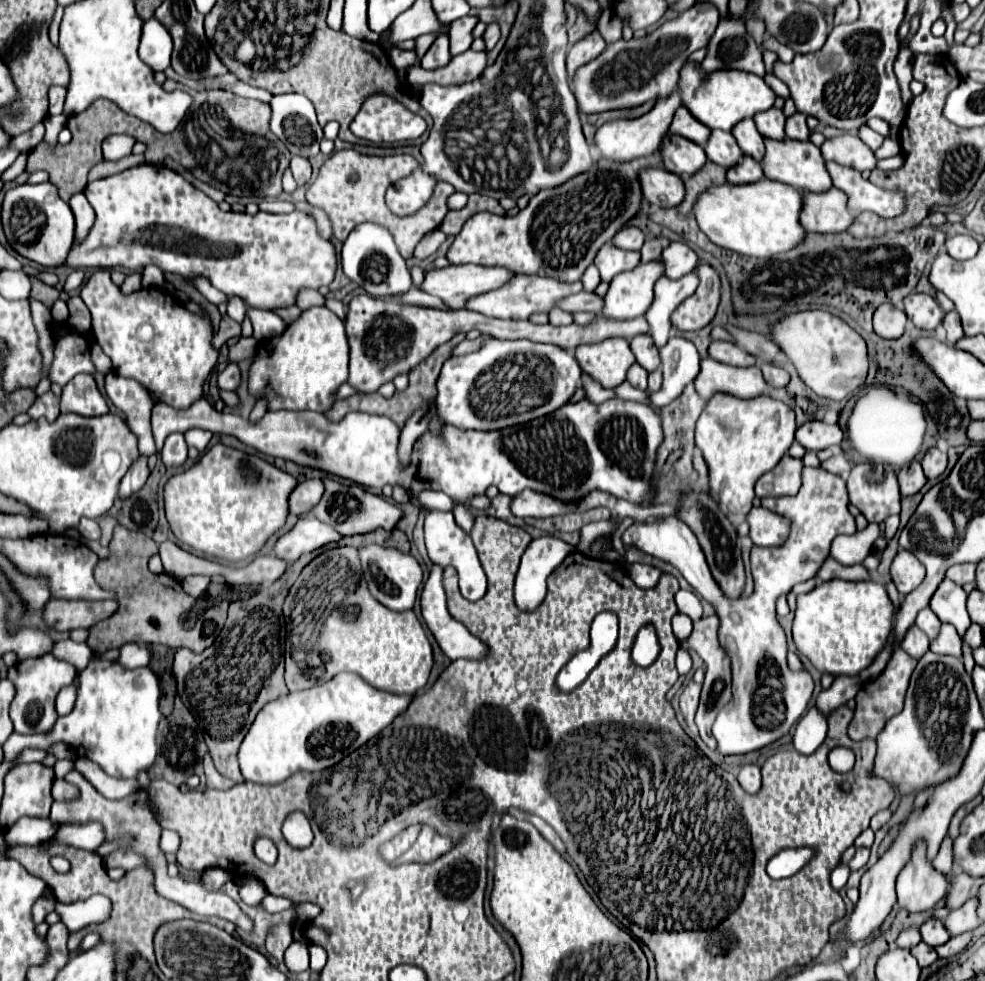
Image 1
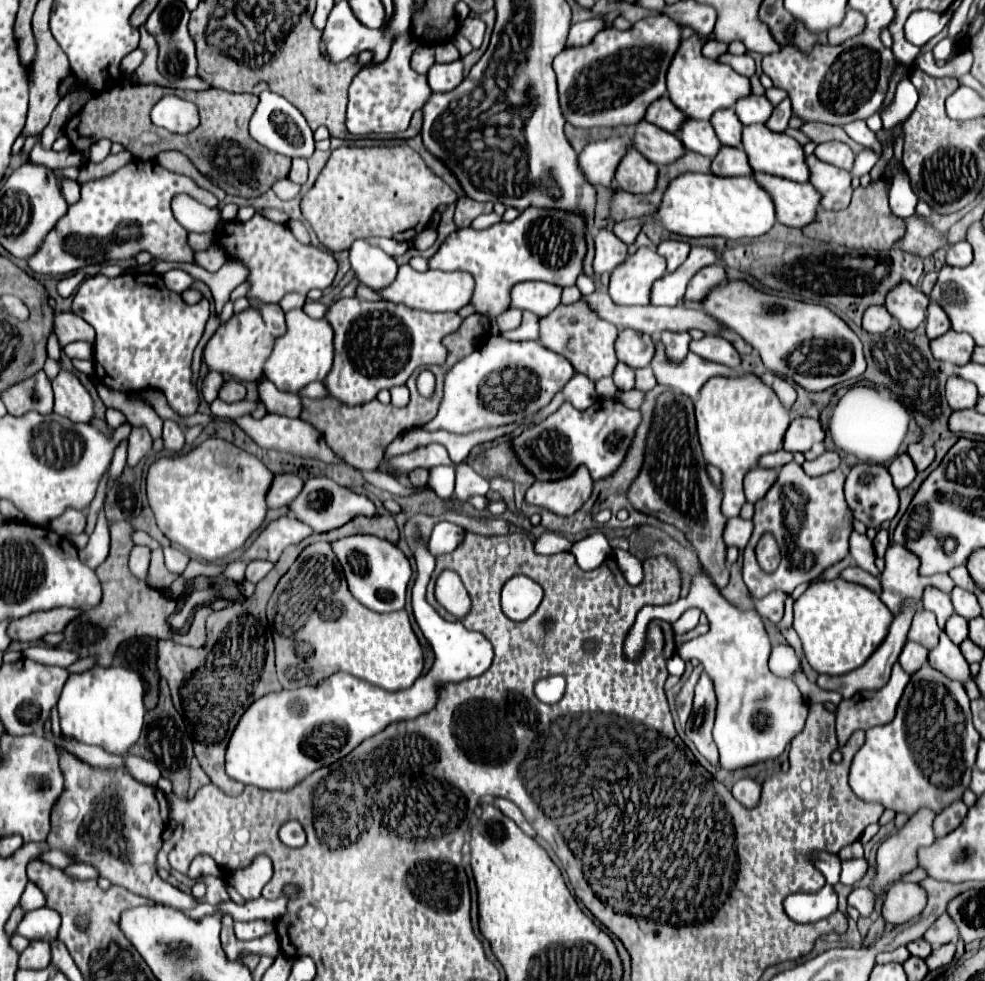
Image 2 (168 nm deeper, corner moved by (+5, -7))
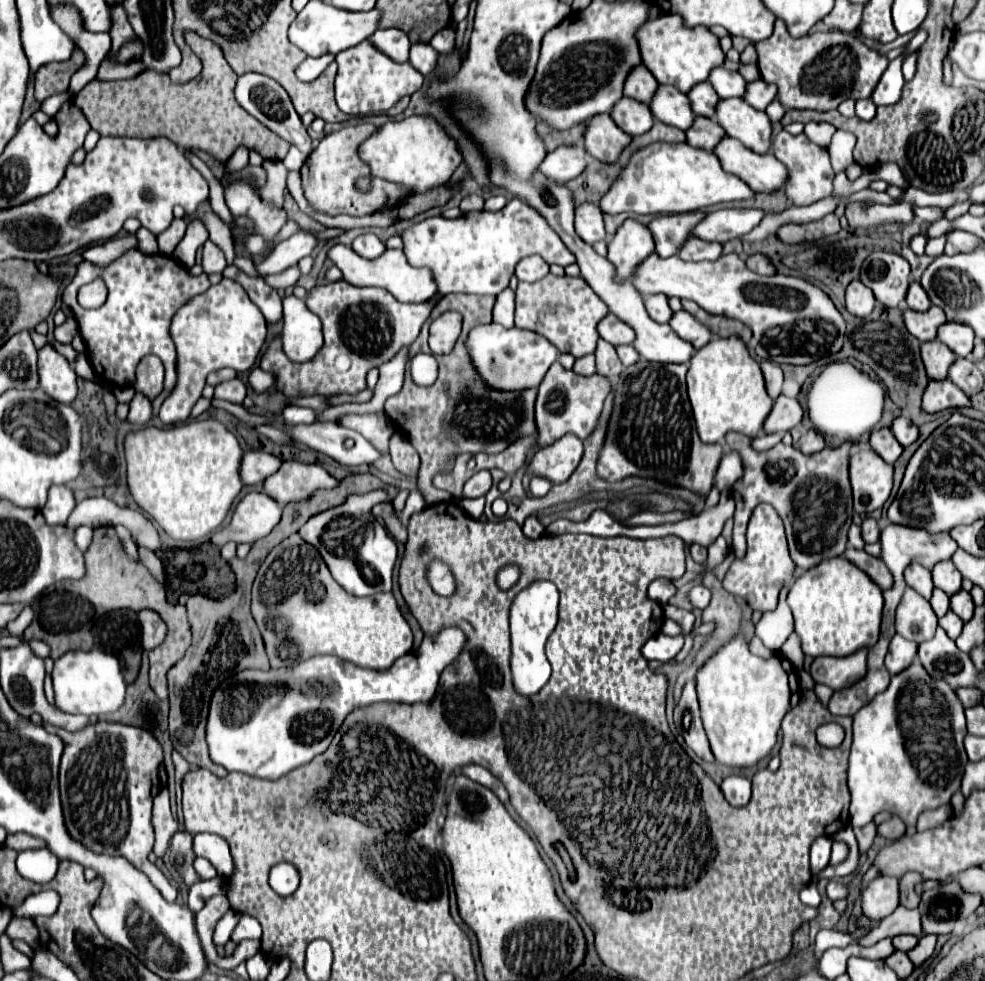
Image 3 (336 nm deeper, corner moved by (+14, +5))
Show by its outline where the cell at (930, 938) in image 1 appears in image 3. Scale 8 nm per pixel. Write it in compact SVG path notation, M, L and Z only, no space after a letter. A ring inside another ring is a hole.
M894 936L892 938L892 944L894 944L896 950L908 952L908 950L912 950L918 944L918 938L916 936Z

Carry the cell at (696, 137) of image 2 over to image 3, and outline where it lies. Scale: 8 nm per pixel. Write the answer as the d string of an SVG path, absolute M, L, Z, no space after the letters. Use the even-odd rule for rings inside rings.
M660 84L650 100L650 110L654 112L654 118L662 120L664 124L676 126L680 130L690 128L690 122L694 120L694 112L690 108L690 102L682 92L676 88Z

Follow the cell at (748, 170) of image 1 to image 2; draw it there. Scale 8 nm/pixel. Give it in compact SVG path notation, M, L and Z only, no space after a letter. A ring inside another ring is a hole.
M721 148L719 156L715 156L711 164L711 172L715 176L751 176L751 166L747 162L747 154L741 148Z

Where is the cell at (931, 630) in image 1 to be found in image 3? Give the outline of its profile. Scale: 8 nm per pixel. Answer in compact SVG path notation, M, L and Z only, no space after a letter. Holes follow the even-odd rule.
M912 588L904 590L904 596L896 608L896 632L906 636L906 640L924 642L930 640L936 632L938 618L930 608L930 602Z

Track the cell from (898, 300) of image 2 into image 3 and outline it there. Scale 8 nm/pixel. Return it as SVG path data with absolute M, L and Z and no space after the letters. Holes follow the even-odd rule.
M872 252L860 268L860 282L874 292L878 302L888 308L904 304L910 284L910 264L900 254Z

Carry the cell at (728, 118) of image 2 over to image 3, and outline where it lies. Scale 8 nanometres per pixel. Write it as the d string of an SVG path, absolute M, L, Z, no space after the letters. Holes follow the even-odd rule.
M710 82L696 84L686 96L690 100L690 106L692 106L694 114L700 114L700 116L706 116L706 118L714 118L714 104L718 100L718 94L714 92Z

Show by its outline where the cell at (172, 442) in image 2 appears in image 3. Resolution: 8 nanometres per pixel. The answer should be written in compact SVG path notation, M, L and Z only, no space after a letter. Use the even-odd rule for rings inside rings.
M222 278L176 310L170 322L170 338L176 346L178 380L160 406L158 416L164 424L184 422L190 416L210 372L220 368L234 368L238 372L252 370L266 340L266 322L242 286L230 278Z

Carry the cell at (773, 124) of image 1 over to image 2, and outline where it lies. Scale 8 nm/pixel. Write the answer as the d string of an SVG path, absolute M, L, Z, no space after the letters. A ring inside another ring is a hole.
M751 94L747 100L739 100L739 104L735 104L735 114L745 126L765 124L773 114L773 104L765 96Z

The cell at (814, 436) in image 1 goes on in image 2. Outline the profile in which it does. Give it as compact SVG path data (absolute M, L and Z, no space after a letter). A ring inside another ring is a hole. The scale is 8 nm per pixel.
M797 418L791 422L783 446L789 452L807 452L813 444L825 440L825 430L819 420L811 418Z

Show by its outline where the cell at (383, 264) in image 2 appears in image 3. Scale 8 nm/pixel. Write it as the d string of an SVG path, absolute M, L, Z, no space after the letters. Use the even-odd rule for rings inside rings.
M372 232L360 234L360 236L352 242L352 248L354 248L354 252L358 252L358 254L364 256L364 258L376 258L376 256L380 256L380 254L386 250L384 242L382 242L376 234L372 234Z

